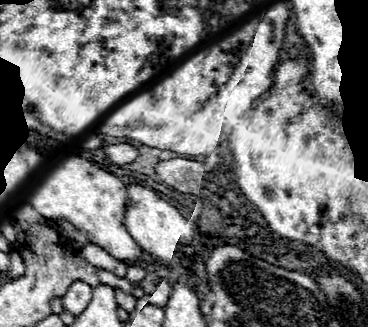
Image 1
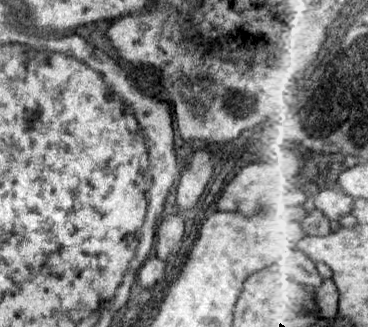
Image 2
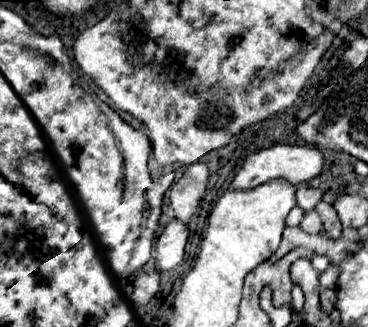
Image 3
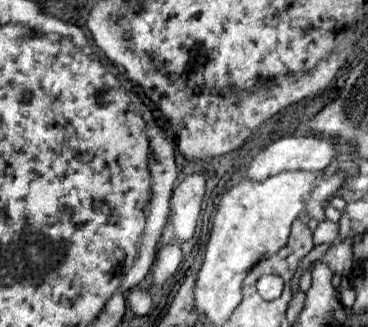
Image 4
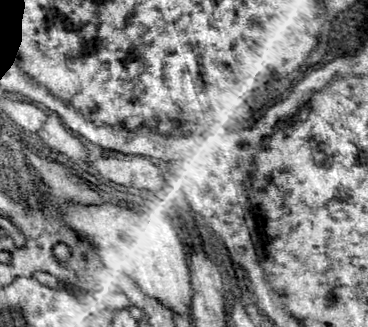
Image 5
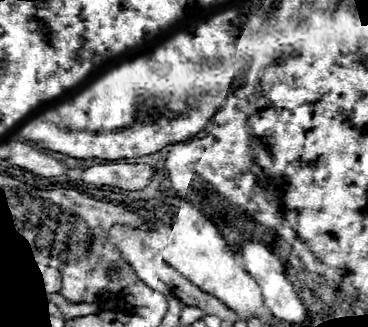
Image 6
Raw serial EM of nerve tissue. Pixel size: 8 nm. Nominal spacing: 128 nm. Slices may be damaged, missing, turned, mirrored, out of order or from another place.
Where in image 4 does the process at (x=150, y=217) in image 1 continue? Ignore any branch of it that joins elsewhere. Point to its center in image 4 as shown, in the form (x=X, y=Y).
(x=290, y=154)

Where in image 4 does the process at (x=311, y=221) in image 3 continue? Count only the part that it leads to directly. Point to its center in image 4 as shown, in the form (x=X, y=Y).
(x=327, y=232)

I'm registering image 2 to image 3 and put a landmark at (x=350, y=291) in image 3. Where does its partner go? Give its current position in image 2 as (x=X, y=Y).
(x=357, y=278)

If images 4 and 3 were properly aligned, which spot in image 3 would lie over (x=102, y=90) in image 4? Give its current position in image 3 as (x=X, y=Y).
(x=79, y=107)

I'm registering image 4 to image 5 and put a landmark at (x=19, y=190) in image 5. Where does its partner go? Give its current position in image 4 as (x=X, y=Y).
(x=207, y=325)

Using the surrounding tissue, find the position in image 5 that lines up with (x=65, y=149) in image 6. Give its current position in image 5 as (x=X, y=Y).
(x=73, y=128)

